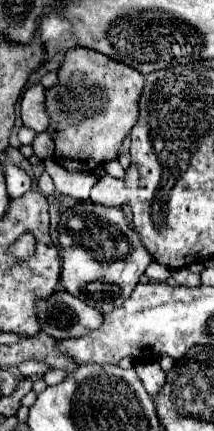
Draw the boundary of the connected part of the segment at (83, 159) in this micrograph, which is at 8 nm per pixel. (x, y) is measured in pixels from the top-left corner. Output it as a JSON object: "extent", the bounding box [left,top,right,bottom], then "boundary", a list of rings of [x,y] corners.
{"extent":[46,47,144,171],"boundary":[[[74,47],[66,51],[66,57],[58,69],[58,83],[50,89],[46,89],[46,113],[50,117],[50,125],[46,133],[54,141],[54,159],[60,167],[66,171],[96,171],[110,159],[118,157],[118,149],[124,141],[124,137],[130,133],[130,129],[136,125],[138,119],[138,99],[142,95],[144,87],[144,75],[136,69],[130,69],[128,65],[122,65],[110,57],[104,57],[102,53],[96,53],[92,49]]]}

